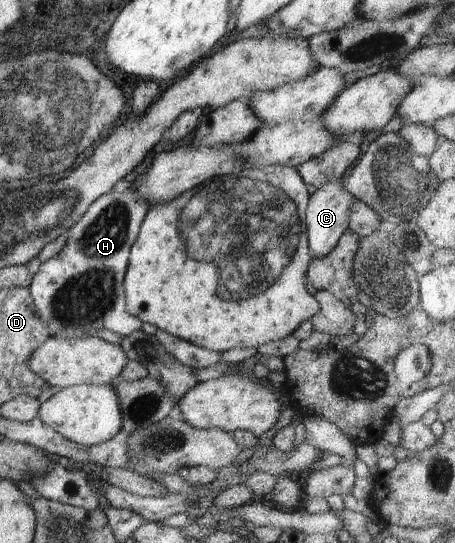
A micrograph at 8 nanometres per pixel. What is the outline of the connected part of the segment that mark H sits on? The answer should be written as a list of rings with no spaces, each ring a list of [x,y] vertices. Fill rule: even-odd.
[[[120,179],[107,193],[93,201],[80,220],[67,231],[69,235],[62,250],[55,257],[44,261],[30,279],[30,294],[39,315],[49,326],[51,336],[61,339],[84,337],[87,330],[95,331],[100,328],[124,336],[141,328],[142,321],[127,311],[123,280],[132,244],[150,205],[137,194],[133,186],[134,182]]]

